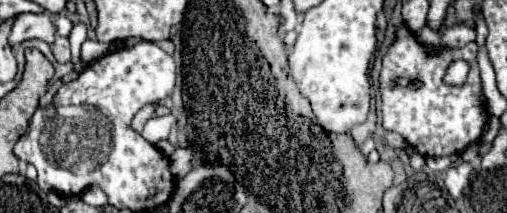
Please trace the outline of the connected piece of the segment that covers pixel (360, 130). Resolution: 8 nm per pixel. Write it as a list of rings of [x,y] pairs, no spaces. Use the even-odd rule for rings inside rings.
[[[371,99],[372,107],[369,113],[367,120],[362,123],[362,125],[356,125],[356,127],[352,127],[352,137],[354,137],[354,141],[360,145],[362,141],[366,141],[375,131],[377,124],[377,115],[375,112],[375,100]]]

